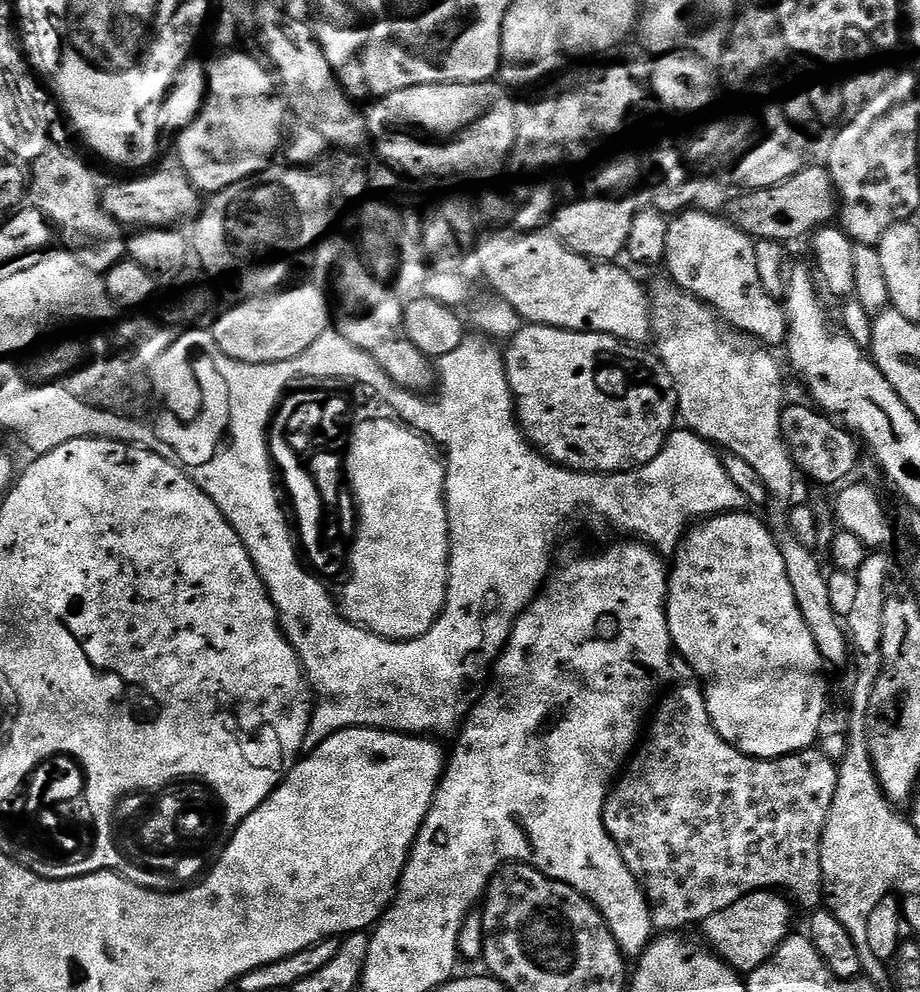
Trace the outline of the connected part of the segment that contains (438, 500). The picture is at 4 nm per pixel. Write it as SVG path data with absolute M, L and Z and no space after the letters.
M376 422L376 424L364 424L353 444L352 456L349 465L352 468L353 483L356 484L357 496L360 496L360 506L363 508L363 528L361 528L360 542L356 547L355 579L348 590L348 598L345 600L345 608L348 616L353 620L368 624L377 632L388 636L414 636L417 632L425 635L440 619L444 610L444 604L448 600L448 556L452 552L452 543L448 540L448 505L444 498L445 478L447 469L445 463L436 458L433 445L415 429L400 430L394 424L388 422Z

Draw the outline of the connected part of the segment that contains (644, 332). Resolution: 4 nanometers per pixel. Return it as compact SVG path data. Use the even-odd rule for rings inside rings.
M496 230L500 232L492 232L489 236L481 235L478 240L476 250L476 259L478 261L478 272L484 275L484 280L493 288L495 295L510 304L521 316L522 320L528 324L545 324L551 328L561 328L562 330L570 330L571 332L597 332L598 334L606 334L613 336L619 340L623 340L625 344L635 344L637 346L647 345L647 340L654 336L654 304L650 299L650 292L647 292L630 273L624 268L619 268L616 262L597 262L587 260L582 254L578 254L574 250L570 250L560 237L555 234L549 234L547 231L537 230L534 232L526 232L523 230Z

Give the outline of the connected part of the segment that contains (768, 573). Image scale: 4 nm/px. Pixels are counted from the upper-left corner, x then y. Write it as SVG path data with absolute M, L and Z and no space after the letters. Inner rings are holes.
M741 510L738 512L726 512L723 516L713 516L693 527L685 536L683 544L680 545L678 551L675 553L674 561L670 568L670 575L668 577L668 625L670 626L670 634L672 635L672 643L675 651L686 661L694 671L696 677L700 680L700 687L704 690L704 697L706 698L706 710L710 714L710 718L714 722L714 726L718 730L718 734L722 734L722 738L730 746L734 746L742 754L747 756L754 756L758 760L777 760L780 756L795 756L797 752L804 752L808 748L813 747L817 743L816 735L820 732L820 727L824 724L824 707L828 704L828 688L824 685L824 676L820 673L822 669L822 661L820 658L820 651L818 650L818 642L814 640L814 634L810 632L810 626L806 624L806 618L802 616L802 610L798 606L798 598L794 598L794 586L790 586L790 577L786 574L786 562L782 558L782 550L780 549L777 537L772 537L772 532L759 520L756 516L751 516L751 511Z

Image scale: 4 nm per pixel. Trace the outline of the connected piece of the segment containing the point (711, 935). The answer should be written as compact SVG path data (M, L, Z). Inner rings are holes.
M776 890L746 894L738 898L734 906L726 906L726 910L718 910L718 914L710 914L710 918L704 920L702 931L708 939L707 947L736 972L747 974L758 970L793 931L791 907L793 905Z

